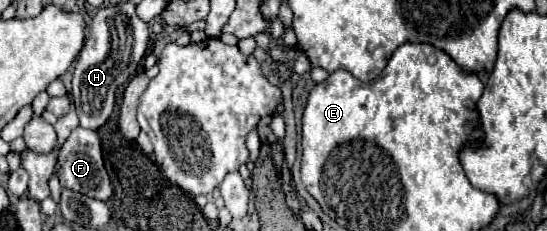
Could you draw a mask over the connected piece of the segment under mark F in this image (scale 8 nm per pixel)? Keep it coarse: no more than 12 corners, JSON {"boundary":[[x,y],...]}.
{"boundary":[[77,127],[63,143],[63,187],[107,201],[113,195],[101,139]]}

